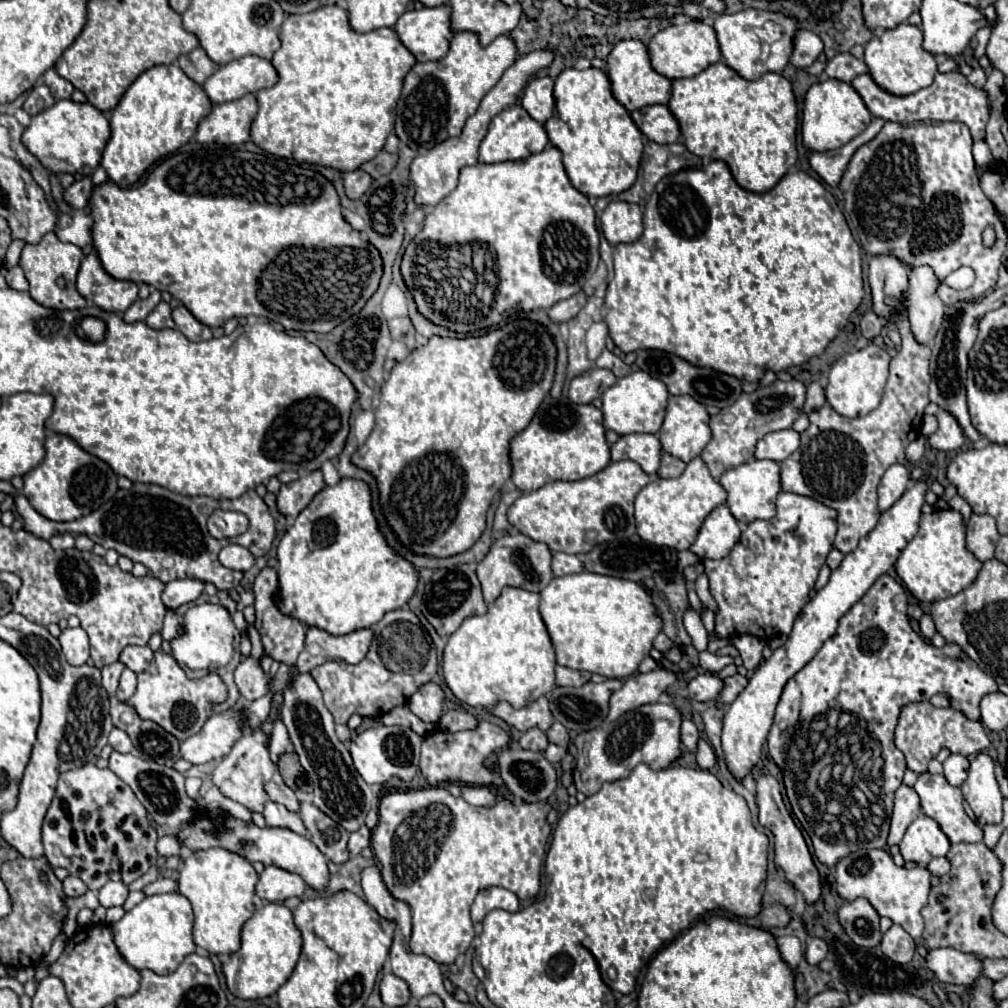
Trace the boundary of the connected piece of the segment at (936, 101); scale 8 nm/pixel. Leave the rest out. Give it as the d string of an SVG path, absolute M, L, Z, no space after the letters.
M958 72L936 74L932 86L922 88L910 96L892 96L892 94L884 92L880 86L876 86L876 82L870 78L870 74L860 74L850 84L862 96L862 100L872 116L900 122L900 124L912 124L912 122L920 122L920 120L928 120L928 118L936 120L936 122L962 122L968 126L974 142L984 140L984 134L986 134L984 130L986 130L986 122L988 122L986 94L980 88L974 88L972 84L968 84L966 76L962 76Z

